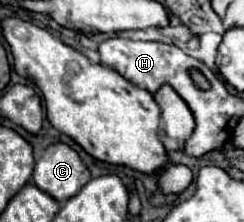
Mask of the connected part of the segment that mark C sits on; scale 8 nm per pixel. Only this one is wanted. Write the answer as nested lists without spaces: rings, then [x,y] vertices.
[[[63,142],[51,144],[33,170],[35,186],[53,196],[57,202],[65,202],[75,196],[89,180],[91,172],[85,162]]]

